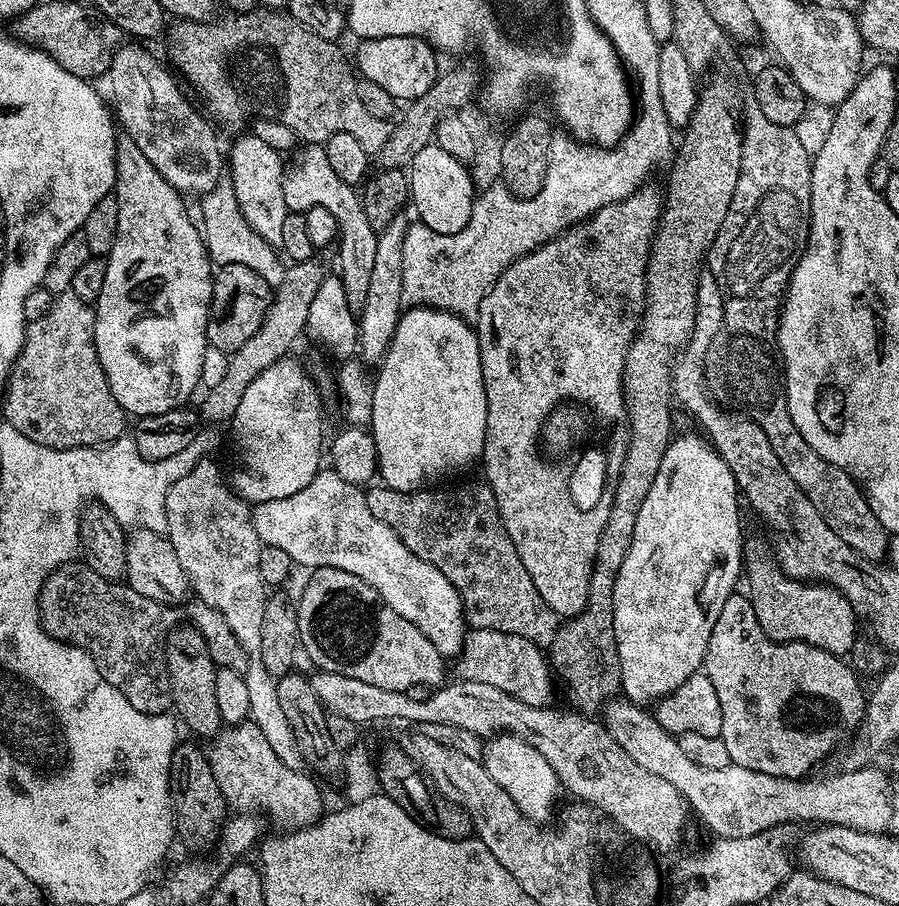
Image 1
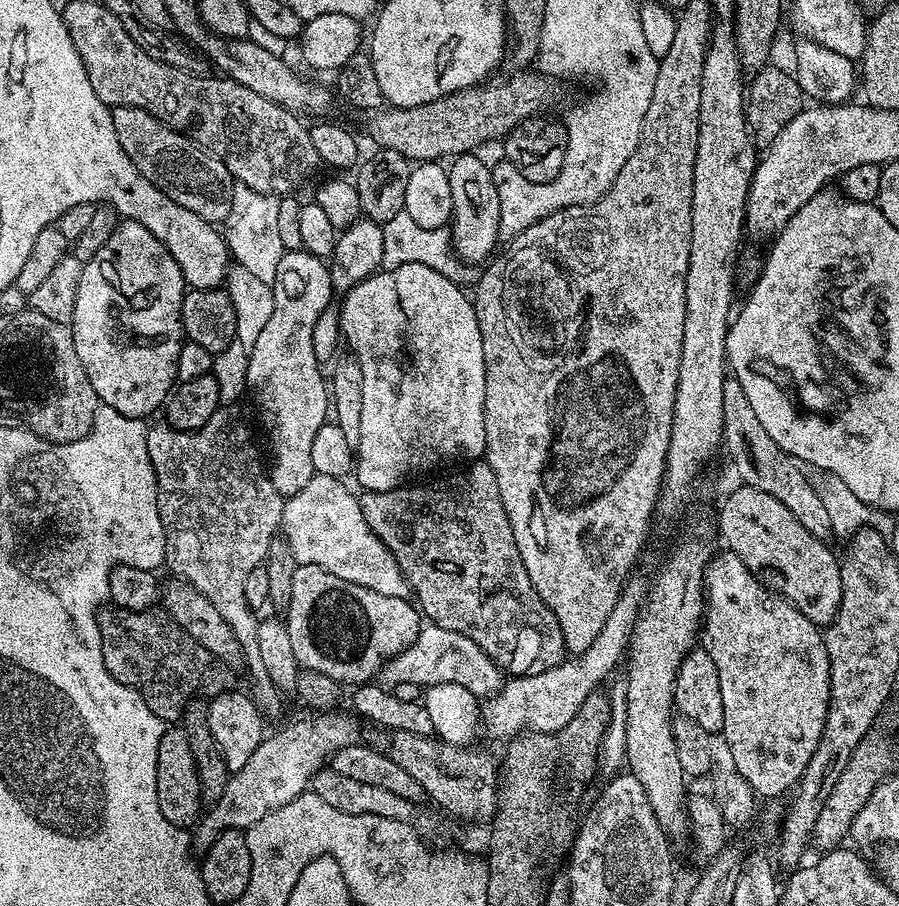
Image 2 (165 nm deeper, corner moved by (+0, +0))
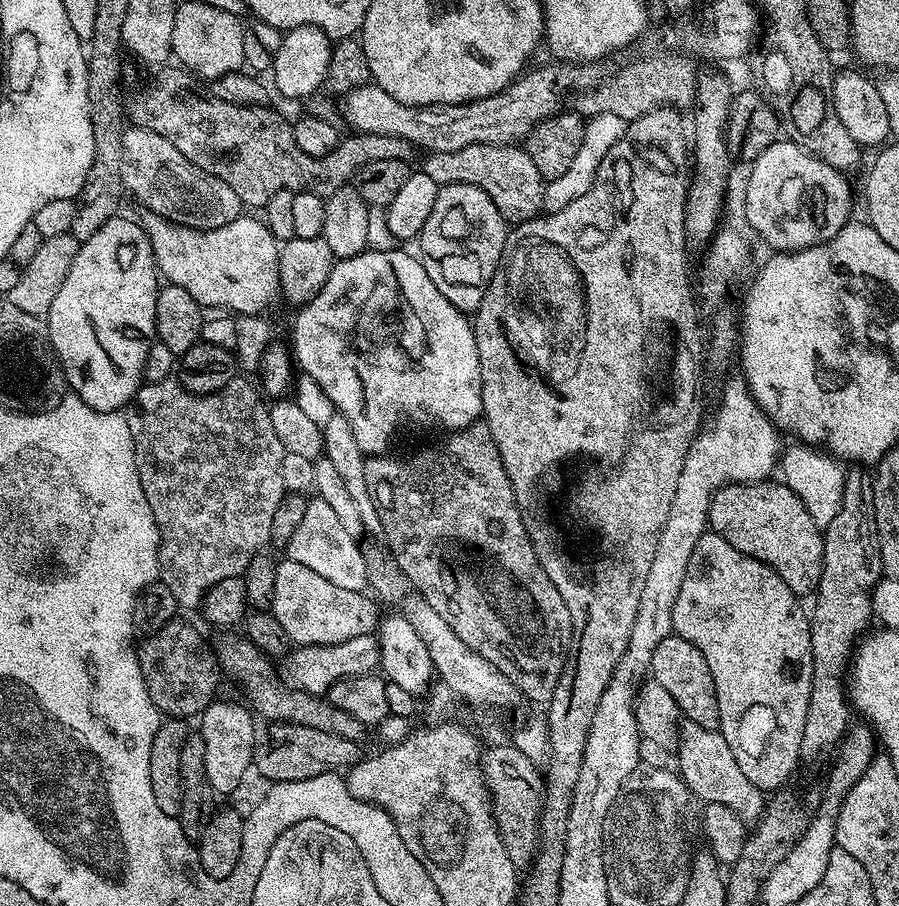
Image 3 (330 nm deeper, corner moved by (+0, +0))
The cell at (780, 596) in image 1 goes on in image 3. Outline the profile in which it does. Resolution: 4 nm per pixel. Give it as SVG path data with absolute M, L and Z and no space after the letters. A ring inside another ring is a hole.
M783 482L728 484L719 488L710 502L708 522L734 550L773 568L797 596L815 593L824 565L822 529L806 514L802 498Z

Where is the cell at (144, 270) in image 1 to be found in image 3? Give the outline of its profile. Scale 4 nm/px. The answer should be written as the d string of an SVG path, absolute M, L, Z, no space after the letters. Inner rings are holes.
M118 214L113 220L106 221L102 226L102 230L98 230L98 234L94 234L88 240L81 243L78 254L74 258L74 263L70 265L70 270L66 270L66 282L62 282L54 302L50 302L48 337L52 343L52 349L56 352L56 358L60 361L64 371L65 385L75 395L80 397L83 404L90 406L96 412L120 412L127 409L128 405L135 398L137 390L140 389L141 383L144 380L146 356L156 340L156 293L158 291L156 280L158 281L156 256L152 252L152 243L148 241L148 235L146 235L144 229L140 227L135 219L127 220L124 214Z

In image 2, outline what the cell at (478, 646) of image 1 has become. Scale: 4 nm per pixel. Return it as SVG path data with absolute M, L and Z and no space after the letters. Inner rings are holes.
M428 622L421 627L418 638L411 646L384 665L382 680L388 686L400 682L418 683L421 686L454 682L457 686L466 686L466 690L470 690L470 694L478 698L487 698L500 690L502 670L485 654L482 646L466 638L466 634L458 634L454 630L446 630Z

